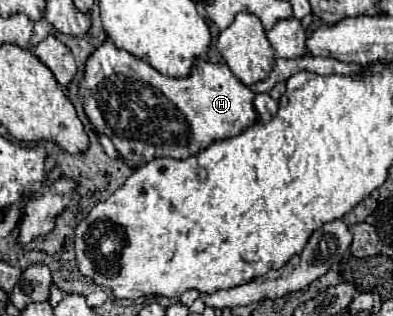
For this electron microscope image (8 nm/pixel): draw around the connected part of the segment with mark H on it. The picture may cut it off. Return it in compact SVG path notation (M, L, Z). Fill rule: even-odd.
M111 39L101 43L91 53L85 63L83 81L79 85L79 101L89 121L95 125L97 133L105 133L113 141L117 153L125 161L137 163L137 167L159 157L187 159L189 155L197 155L199 151L207 149L215 141L237 137L257 121L253 97L255 95L251 93L251 89L245 87L225 63L211 63L199 59L193 63L193 69L187 77L167 77L137 59L135 55L127 53L125 49L115 47Z

